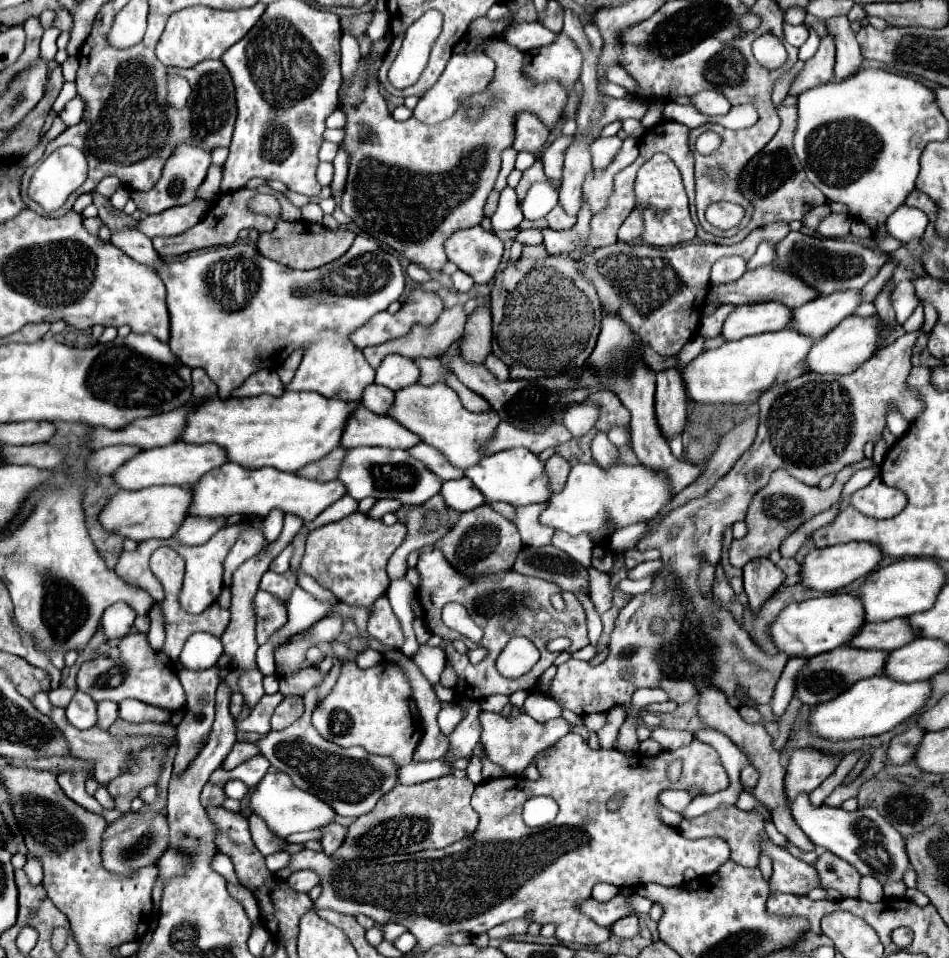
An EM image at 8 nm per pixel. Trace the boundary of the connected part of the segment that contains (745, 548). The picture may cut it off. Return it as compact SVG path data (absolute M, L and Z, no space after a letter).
M864 459L860 463L852 463L848 467L844 467L838 475L836 481L832 483L830 489L822 491L818 487L810 487L804 485L800 481L796 481L792 475L788 475L786 469L776 469L770 477L770 481L752 497L752 503L748 507L746 513L746 525L748 525L748 535L742 539L734 539L732 547L730 547L730 563L734 567L744 567L748 561L760 559L760 557L768 557L772 551L776 551L780 547L780 543L794 533L802 523L806 523L808 519L812 519L814 515L828 511L828 507L832 507L834 503L840 501L840 493L842 487L846 485L846 481L860 469L864 467L872 467L874 461L872 459Z

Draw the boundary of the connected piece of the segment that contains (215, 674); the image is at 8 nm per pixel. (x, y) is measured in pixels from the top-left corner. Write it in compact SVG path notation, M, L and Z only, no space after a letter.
M176 661L176 667L178 667L178 677L180 677L180 683L186 691L186 697L188 697L188 703L186 703L186 715L182 719L182 723L176 727L176 739L178 739L178 755L174 759L174 773L180 773L184 771L190 761L198 755L198 745L202 741L202 737L212 729L212 723L214 723L214 693L216 693L216 687L220 683L220 669L218 669L218 663L208 667L208 669L180 669L178 661Z

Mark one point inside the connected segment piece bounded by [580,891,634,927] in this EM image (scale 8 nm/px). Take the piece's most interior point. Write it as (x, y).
(604, 914)

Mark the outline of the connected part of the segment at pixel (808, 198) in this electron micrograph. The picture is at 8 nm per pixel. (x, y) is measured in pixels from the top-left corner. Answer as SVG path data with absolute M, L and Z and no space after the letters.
M780 107L778 115L782 119L782 125L780 125L778 133L774 135L774 139L756 157L752 157L750 165L746 165L742 169L740 179L738 179L738 187L740 187L742 195L754 207L750 225L744 227L744 229L740 229L734 237L716 237L712 233L706 233L700 227L700 223L698 223L698 237L702 241L718 243L718 245L732 245L732 243L742 241L750 231L754 231L758 227L764 227L768 223L774 223L774 221L786 221L786 223L790 223L790 221L798 221L798 219L802 221L802 217L812 207L826 203L824 193L820 193L820 189L816 189L806 179L806 173L804 173L804 169L802 169L802 165L800 165L794 149L792 149L792 137L794 137L794 129L796 129L796 107Z

